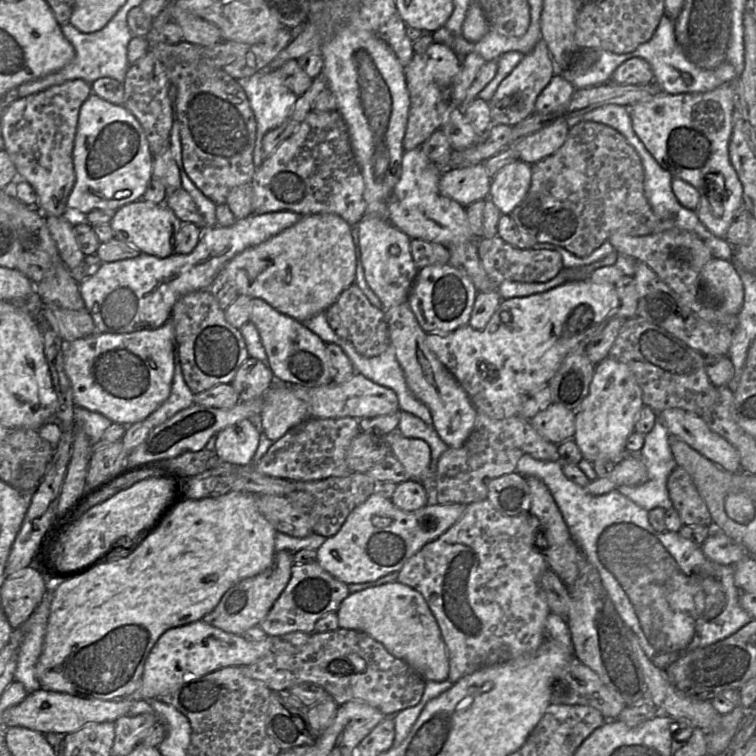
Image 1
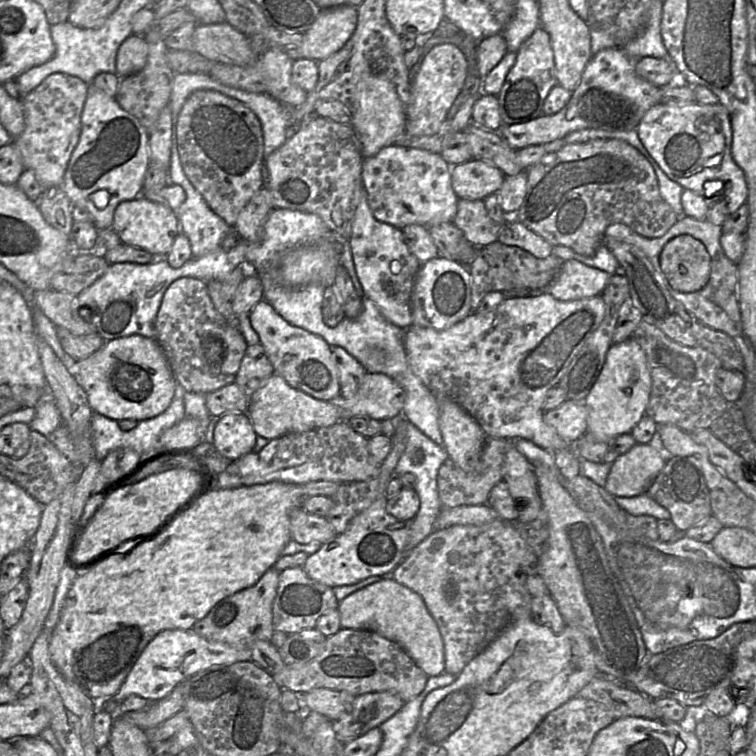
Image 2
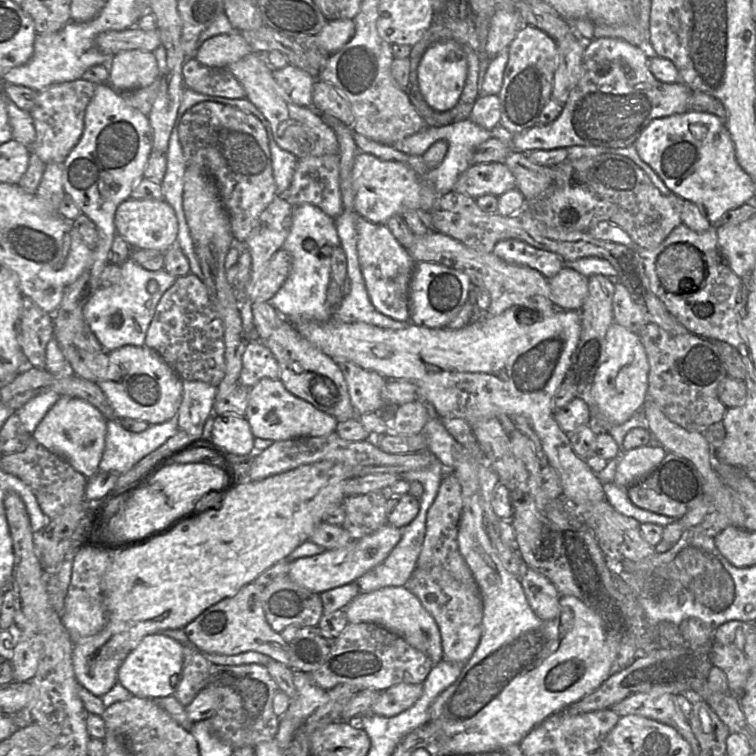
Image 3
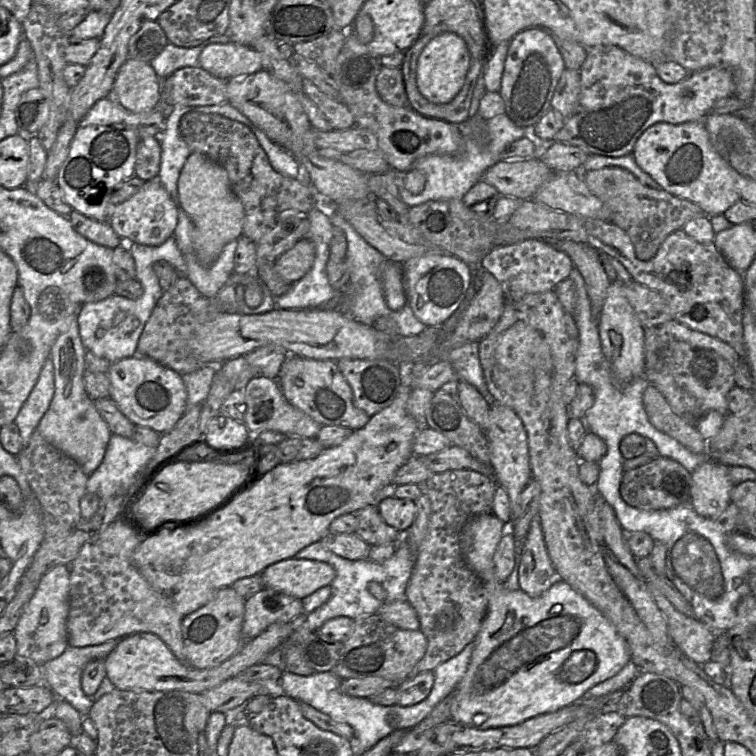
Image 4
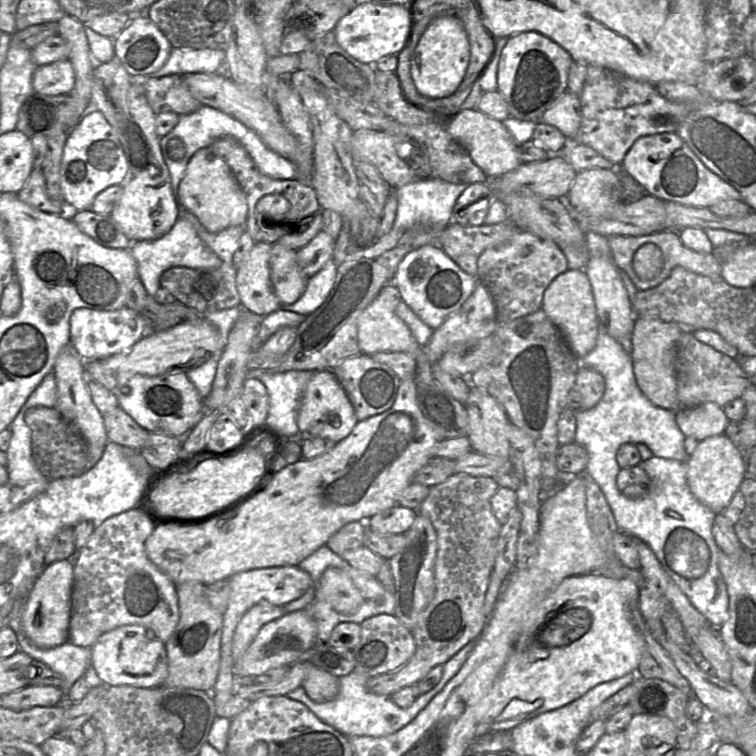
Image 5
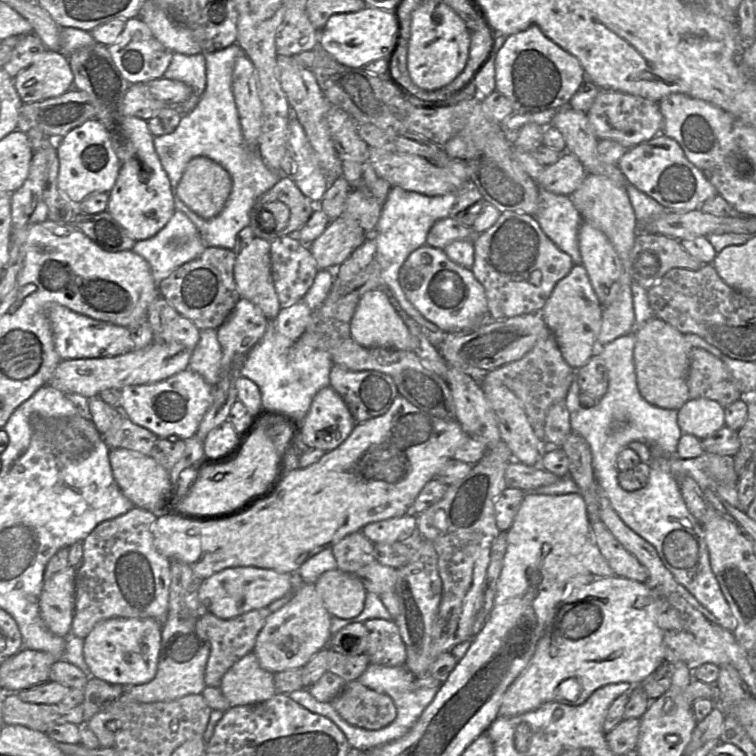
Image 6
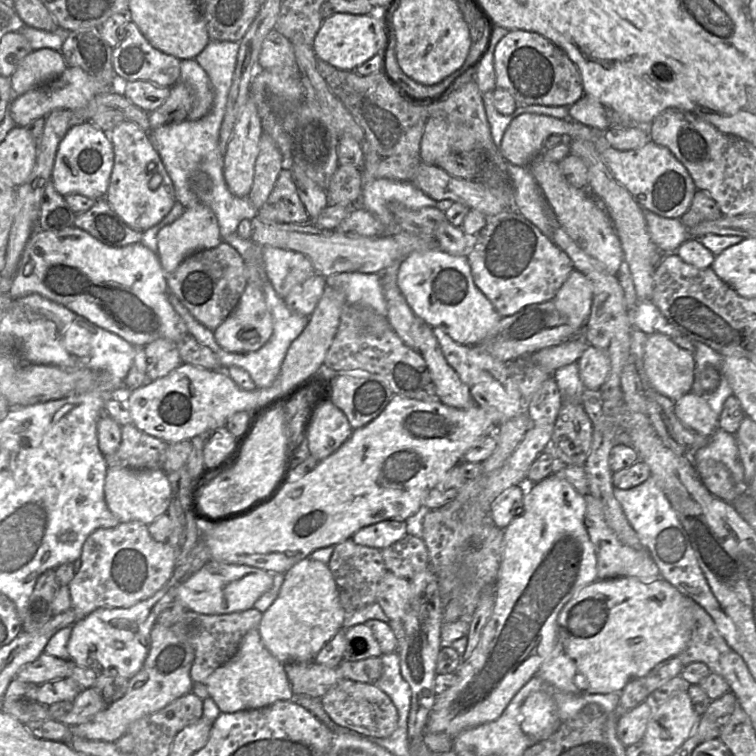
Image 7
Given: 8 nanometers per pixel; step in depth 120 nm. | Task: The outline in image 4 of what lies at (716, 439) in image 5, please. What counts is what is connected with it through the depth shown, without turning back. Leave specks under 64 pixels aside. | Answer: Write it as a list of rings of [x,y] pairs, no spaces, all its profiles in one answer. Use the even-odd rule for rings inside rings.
[[[710,459],[691,473],[691,503],[697,514],[715,519],[731,503],[735,485],[728,475],[729,467]]]

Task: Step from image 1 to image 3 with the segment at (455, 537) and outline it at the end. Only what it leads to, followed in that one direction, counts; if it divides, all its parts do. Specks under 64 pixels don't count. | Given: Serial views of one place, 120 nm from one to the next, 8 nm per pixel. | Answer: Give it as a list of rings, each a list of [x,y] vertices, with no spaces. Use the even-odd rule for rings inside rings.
[[[441,566],[416,567],[404,587],[418,598],[436,622],[441,636],[442,660],[465,664],[478,646],[482,634],[483,601],[481,596],[468,592]]]

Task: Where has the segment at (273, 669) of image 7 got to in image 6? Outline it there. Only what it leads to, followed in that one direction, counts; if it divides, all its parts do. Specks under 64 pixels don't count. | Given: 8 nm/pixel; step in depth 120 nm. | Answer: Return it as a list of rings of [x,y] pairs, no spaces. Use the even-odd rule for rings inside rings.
[[[253,651],[224,674],[219,688],[230,707],[264,702],[278,693],[274,684],[274,673],[261,667]]]

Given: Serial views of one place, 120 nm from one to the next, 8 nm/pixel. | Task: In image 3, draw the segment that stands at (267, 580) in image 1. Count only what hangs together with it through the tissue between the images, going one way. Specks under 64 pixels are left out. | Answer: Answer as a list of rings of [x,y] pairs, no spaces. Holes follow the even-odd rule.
[[[249,583],[234,596],[224,598],[204,610],[183,628],[190,642],[202,653],[236,655],[255,651],[288,666],[289,645],[280,633],[271,629],[265,617],[262,602],[265,587]]]

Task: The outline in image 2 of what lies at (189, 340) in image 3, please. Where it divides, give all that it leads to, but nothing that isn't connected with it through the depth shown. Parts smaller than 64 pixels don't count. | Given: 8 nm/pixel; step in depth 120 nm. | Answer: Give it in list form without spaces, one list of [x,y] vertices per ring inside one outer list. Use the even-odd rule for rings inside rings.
[[[183,277],[166,290],[156,318],[156,338],[174,373],[176,382],[187,392],[209,394],[235,383],[236,375],[248,344],[237,327],[230,325],[215,309],[208,293],[207,282]]]

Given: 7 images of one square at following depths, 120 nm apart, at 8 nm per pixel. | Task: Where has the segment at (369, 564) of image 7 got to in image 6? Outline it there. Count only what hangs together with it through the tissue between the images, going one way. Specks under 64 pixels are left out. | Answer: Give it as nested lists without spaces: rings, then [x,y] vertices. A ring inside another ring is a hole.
[[[361,531],[353,532],[332,546],[337,569],[356,573],[360,568],[372,563],[374,544]]]

